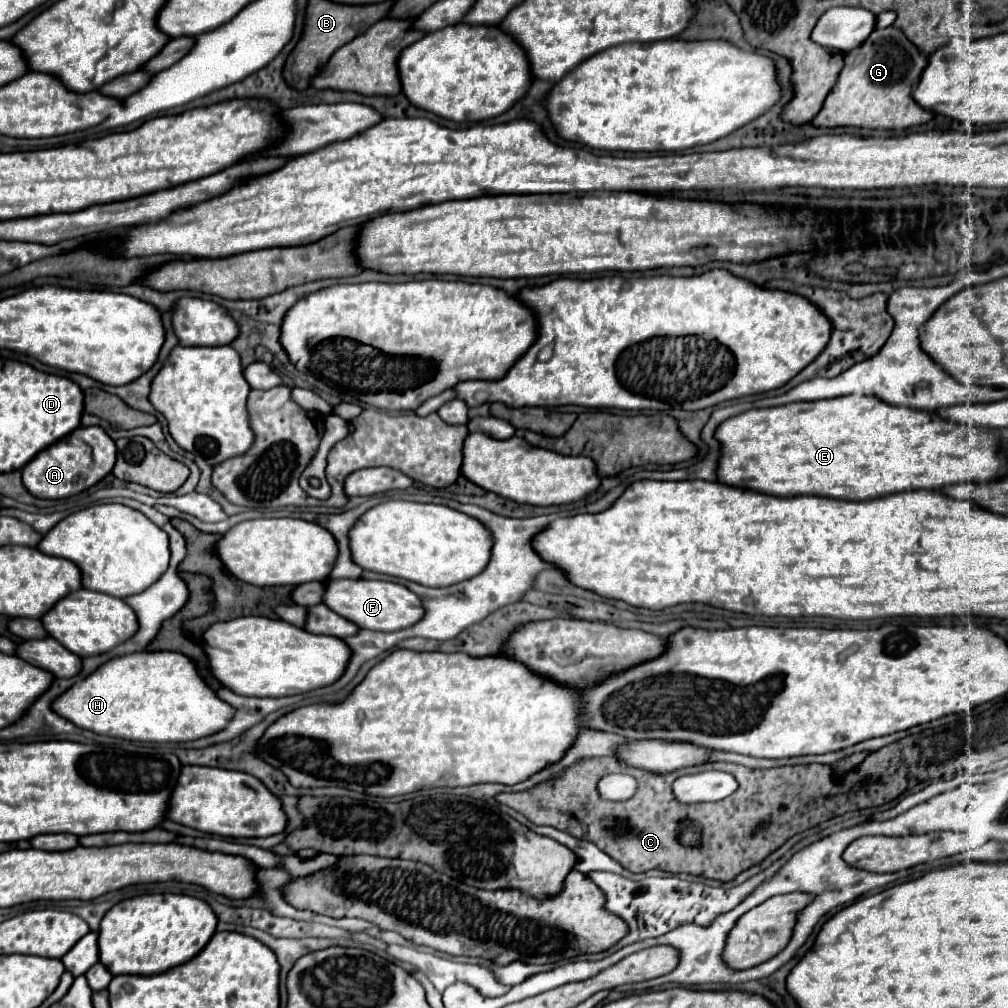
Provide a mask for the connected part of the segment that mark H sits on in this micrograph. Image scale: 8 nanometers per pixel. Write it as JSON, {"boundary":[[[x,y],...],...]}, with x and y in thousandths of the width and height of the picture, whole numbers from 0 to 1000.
{"boundary":[[[139,646],[113,652],[91,666],[85,674],[65,684],[52,695],[52,703],[75,717],[75,721],[93,725],[97,729],[129,733],[129,735],[153,735],[153,737],[177,737],[177,735],[192,735],[204,729],[210,729],[230,713],[230,701],[218,695],[214,688],[196,672],[192,658],[173,646]]]}

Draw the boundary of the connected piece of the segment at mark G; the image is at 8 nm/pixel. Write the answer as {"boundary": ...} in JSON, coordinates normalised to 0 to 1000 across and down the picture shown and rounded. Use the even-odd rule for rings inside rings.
{"boundary":[[[889,27],[867,29],[865,35],[853,47],[839,53],[837,66],[831,74],[831,80],[821,92],[813,112],[806,118],[806,124],[808,126],[855,126],[855,128],[901,128],[901,126],[909,126],[923,120],[927,114],[915,108],[905,98],[905,88],[909,86],[919,64],[921,64],[921,59],[911,51],[907,43],[899,39],[899,35],[893,29]]]}

